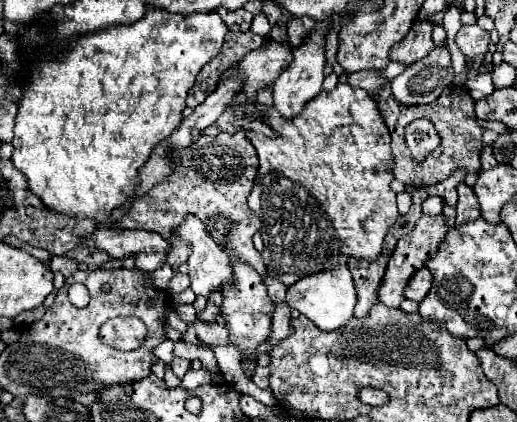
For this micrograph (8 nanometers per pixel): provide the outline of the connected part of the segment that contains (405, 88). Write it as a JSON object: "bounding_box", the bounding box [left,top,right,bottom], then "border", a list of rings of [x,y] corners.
{"bounding_box":[391,46,453,106],"border":[[[435,46],[427,58],[405,68],[405,72],[393,80],[391,92],[403,106],[431,104],[447,86],[451,86],[453,76],[449,50]]]}

